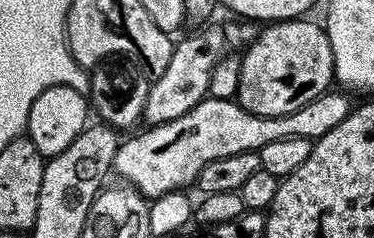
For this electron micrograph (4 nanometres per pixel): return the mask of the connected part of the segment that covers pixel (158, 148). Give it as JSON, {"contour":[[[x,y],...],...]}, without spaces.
{"contour":[[[332,87],[327,93],[310,99],[310,103],[306,103],[306,107],[298,107],[298,111],[294,111],[290,115],[263,117],[246,111],[240,106],[239,100],[223,101],[209,95],[199,101],[193,109],[186,111],[186,115],[178,115],[178,119],[170,119],[170,123],[148,125],[133,132],[129,136],[133,136],[129,141],[121,140],[112,160],[112,168],[115,176],[120,176],[117,178],[121,182],[131,185],[145,199],[184,191],[189,188],[187,185],[191,186],[195,182],[198,171],[202,171],[202,167],[206,167],[206,163],[211,163],[214,159],[222,159],[226,155],[238,155],[238,151],[258,151],[262,147],[266,147],[266,143],[274,143],[274,139],[301,137],[315,142],[316,138],[326,135],[326,131],[334,131],[334,127],[338,127],[338,123],[342,123],[342,119],[350,116],[354,108],[354,101],[347,96],[351,97],[347,92]]]}

